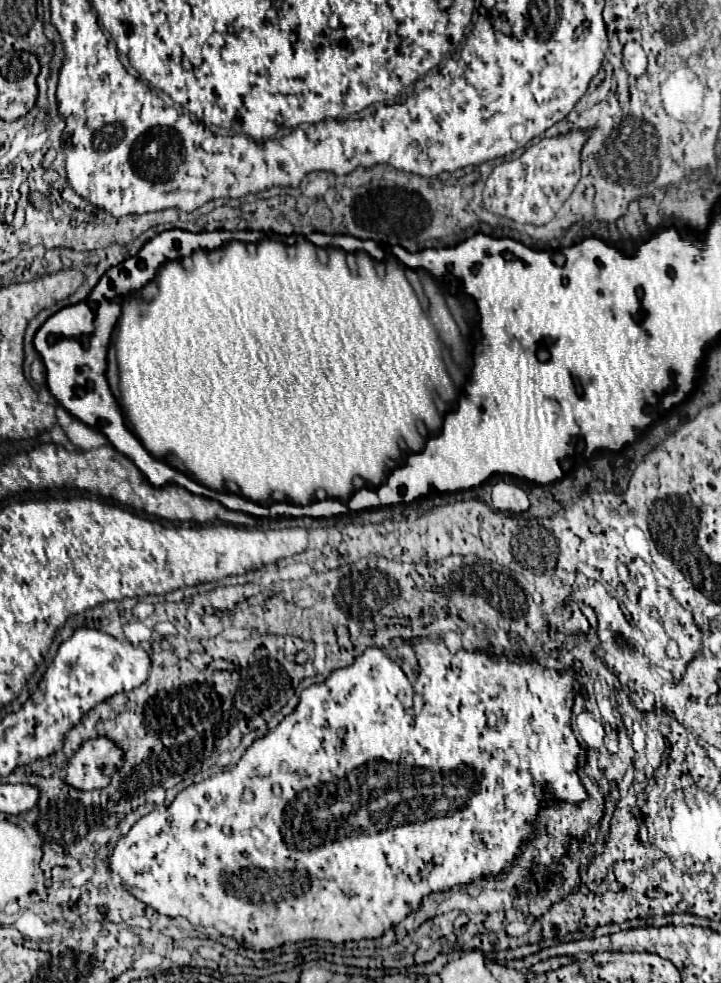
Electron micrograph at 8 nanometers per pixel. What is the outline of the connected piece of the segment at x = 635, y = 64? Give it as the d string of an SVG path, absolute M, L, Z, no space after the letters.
M629 42L625 44L622 51L622 62L627 72L634 77L643 76L645 68L647 68L647 56L643 52L643 48L637 42Z

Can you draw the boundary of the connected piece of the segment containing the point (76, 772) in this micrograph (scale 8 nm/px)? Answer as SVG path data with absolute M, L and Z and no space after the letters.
M109 738L83 742L75 758L67 764L65 782L79 790L99 790L123 764L123 750Z

